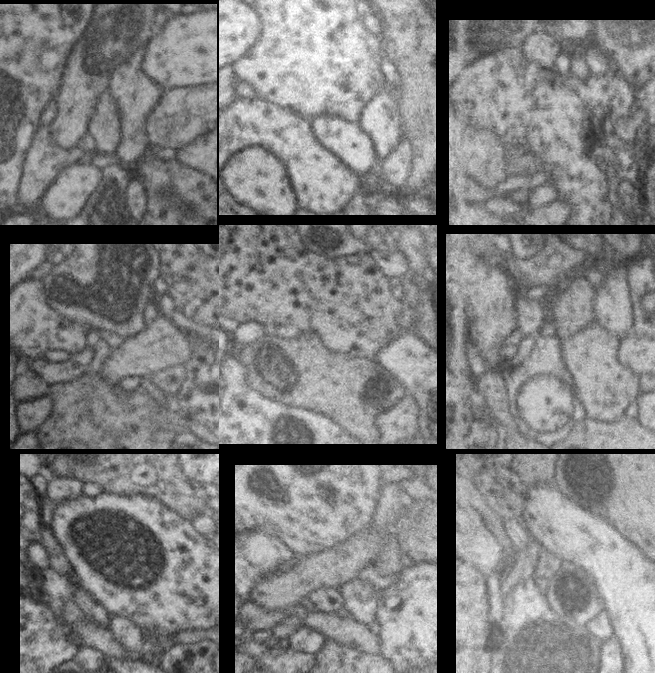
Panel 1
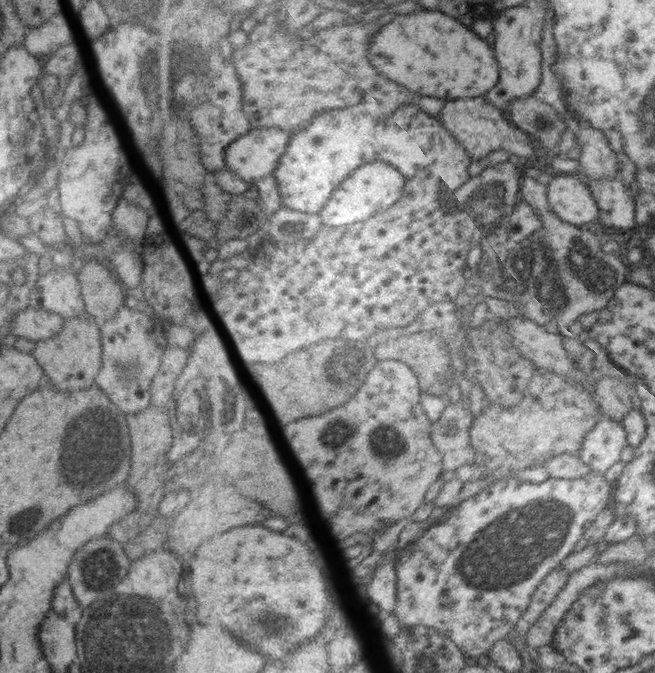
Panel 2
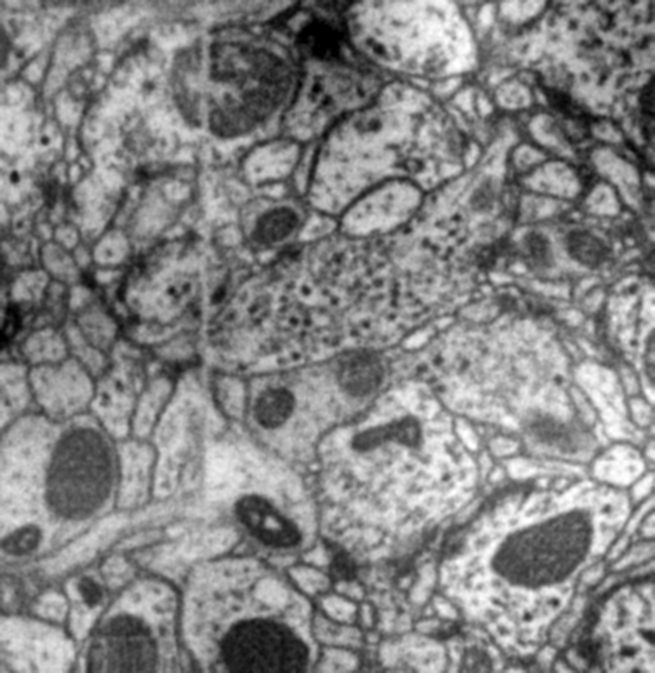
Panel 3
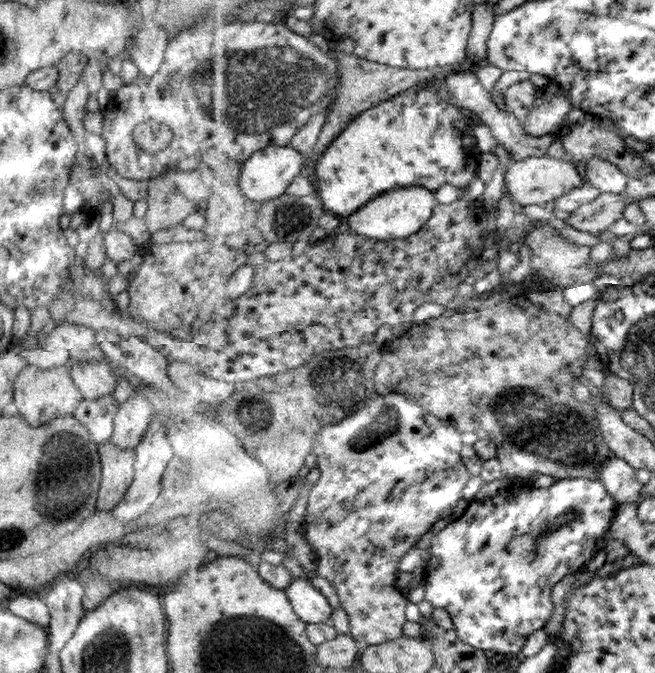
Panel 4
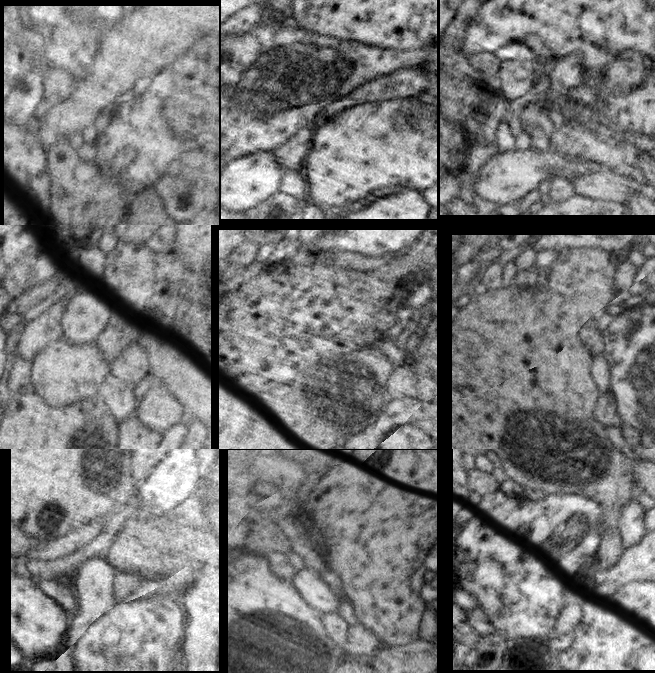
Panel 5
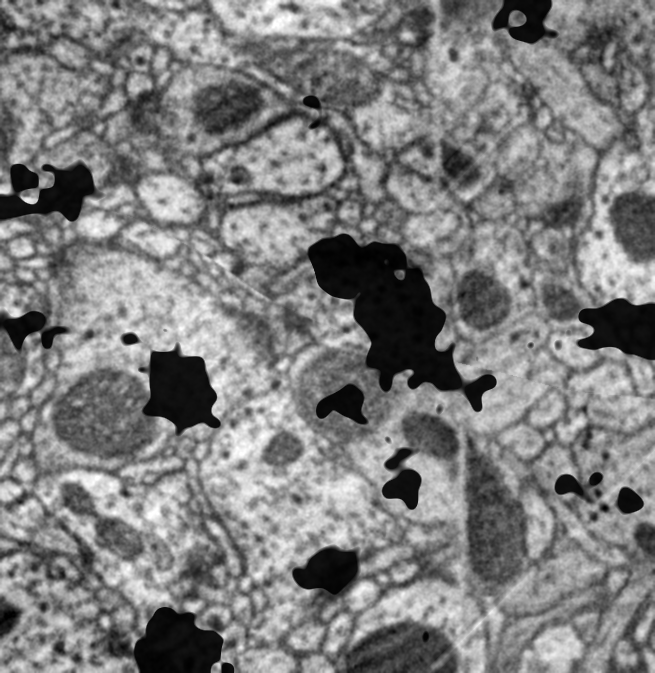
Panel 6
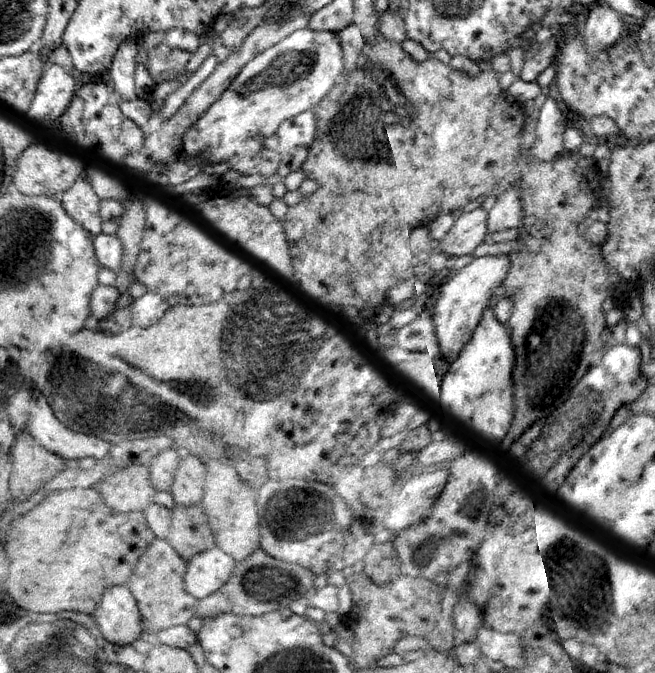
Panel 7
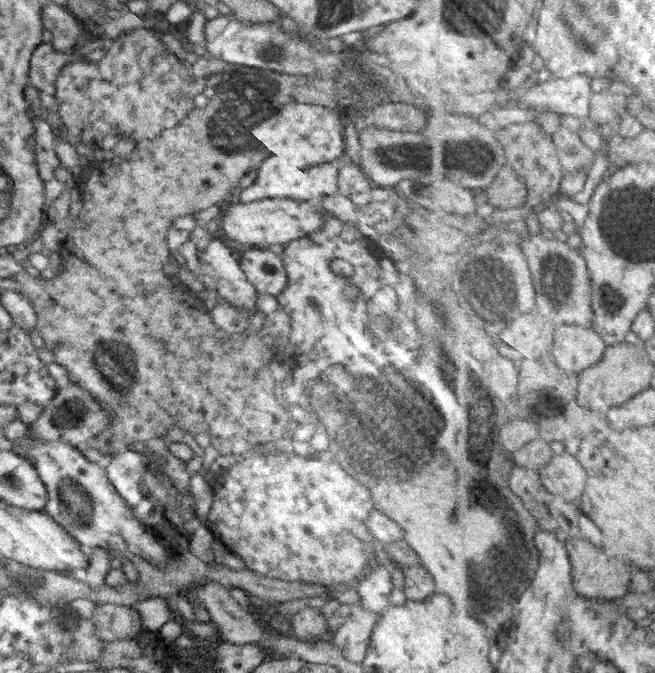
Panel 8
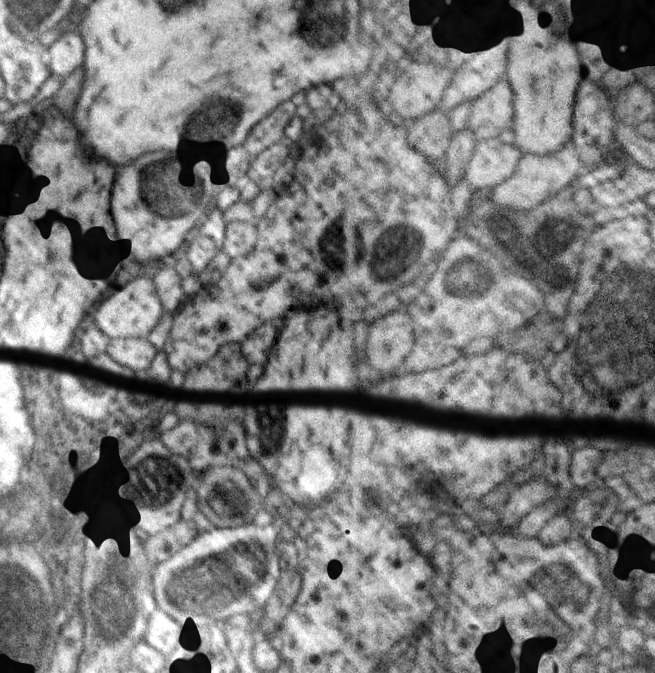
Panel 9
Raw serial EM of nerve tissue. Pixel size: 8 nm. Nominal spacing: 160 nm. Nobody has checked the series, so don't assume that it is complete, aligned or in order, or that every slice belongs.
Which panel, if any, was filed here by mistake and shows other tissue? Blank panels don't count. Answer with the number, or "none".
9

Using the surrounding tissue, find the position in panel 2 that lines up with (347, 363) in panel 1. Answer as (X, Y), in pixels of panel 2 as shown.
(279, 362)

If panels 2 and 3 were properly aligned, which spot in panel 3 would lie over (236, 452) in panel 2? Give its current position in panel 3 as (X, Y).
(224, 476)

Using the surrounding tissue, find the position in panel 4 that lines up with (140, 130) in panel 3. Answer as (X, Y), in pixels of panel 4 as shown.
(154, 128)

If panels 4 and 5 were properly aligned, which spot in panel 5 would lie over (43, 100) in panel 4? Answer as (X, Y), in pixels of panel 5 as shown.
(29, 121)

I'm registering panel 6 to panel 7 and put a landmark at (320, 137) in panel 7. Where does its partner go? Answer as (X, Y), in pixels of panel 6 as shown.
(131, 443)

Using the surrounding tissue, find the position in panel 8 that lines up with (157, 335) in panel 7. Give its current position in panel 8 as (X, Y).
(417, 519)

